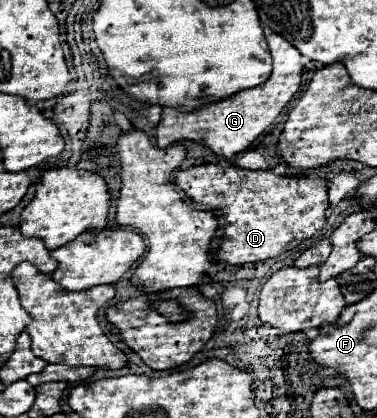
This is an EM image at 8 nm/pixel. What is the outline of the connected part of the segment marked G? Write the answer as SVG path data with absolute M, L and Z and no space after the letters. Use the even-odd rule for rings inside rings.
M271 30L265 32L265 38L273 56L273 72L269 80L263 82L259 88L255 86L241 90L225 100L209 100L209 104L203 104L193 112L183 112L179 108L165 106L161 122L157 126L157 144L161 148L185 138L207 144L219 156L233 158L235 154L247 150L253 144L253 140L279 116L285 104L295 96L295 92L301 86L301 72L303 72L301 54L293 44L289 44L285 38L281 38Z

